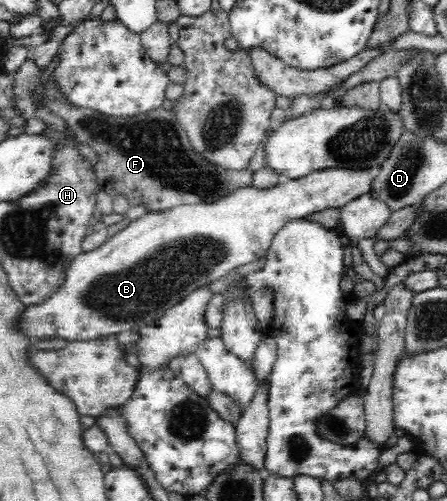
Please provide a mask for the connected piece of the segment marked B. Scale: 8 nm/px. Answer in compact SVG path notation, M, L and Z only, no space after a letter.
M334 167L333 169L326 169L316 171L308 174L308 176L297 178L296 180L281 179L276 182L274 186L270 188L256 188L252 185L242 186L238 190L234 190L233 193L227 194L225 197L219 198L217 201L210 202L210 204L192 204L192 205L180 205L173 206L165 211L149 211L149 213L143 215L141 218L130 221L124 230L114 234L114 236L108 238L106 242L103 242L98 248L91 250L90 252L81 252L76 258L74 258L65 271L64 280L57 290L54 290L44 301L38 302L37 305L25 307L25 312L21 314L20 325L18 330L22 335L30 338L33 342L43 338L65 338L67 341L86 341L91 339L101 339L109 337L110 335L116 335L118 332L124 332L125 330L138 331L141 326L146 326L150 322L157 321L158 318L164 316L166 310L176 306L178 302L186 298L188 294L192 294L194 290L200 289L201 286L211 284L214 280L222 278L222 276L228 274L228 272L237 266L244 266L244 264L250 264L255 260L260 260L262 256L267 254L267 250L270 248L274 236L278 234L281 228L290 219L304 219L308 215L326 210L326 209L340 209L346 203L358 198L360 195L366 194L370 191L370 182L375 173L365 168L362 171L348 170L346 167Z

